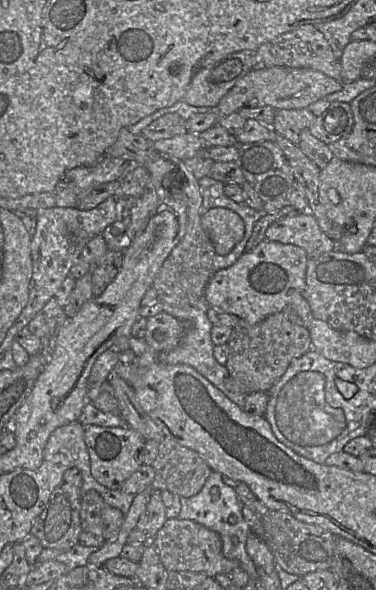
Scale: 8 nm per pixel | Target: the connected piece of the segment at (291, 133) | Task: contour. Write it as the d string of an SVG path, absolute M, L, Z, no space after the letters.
M309 108L278 109L272 128L277 134L298 145L302 130L308 129L316 117Z

